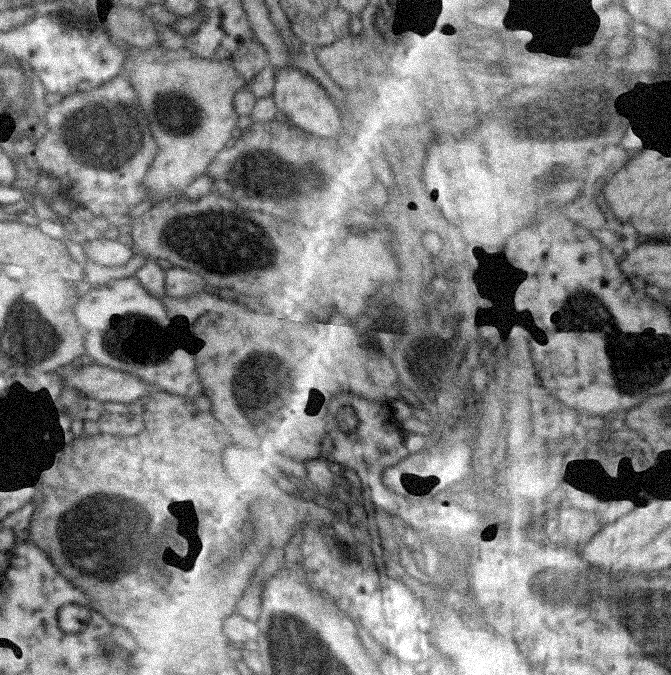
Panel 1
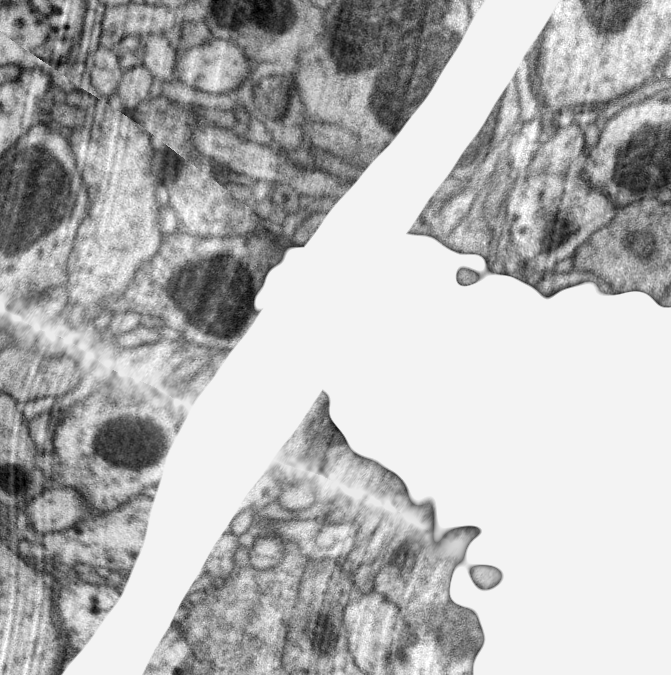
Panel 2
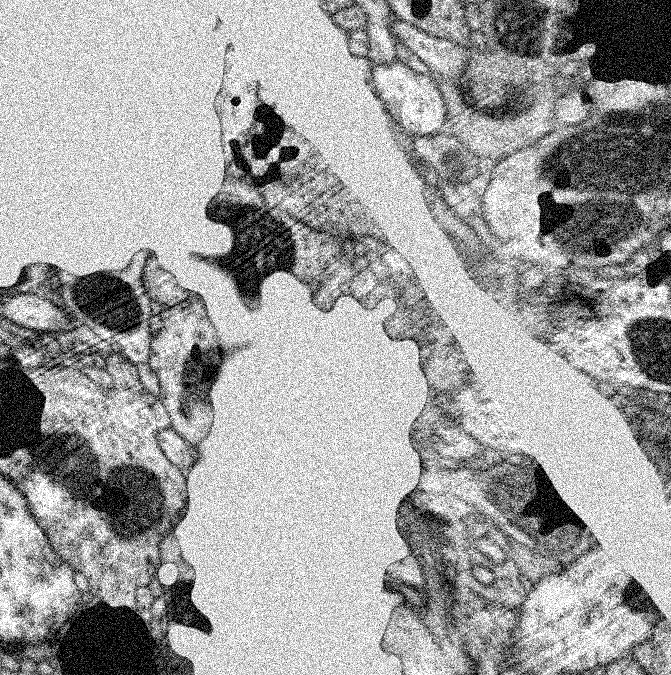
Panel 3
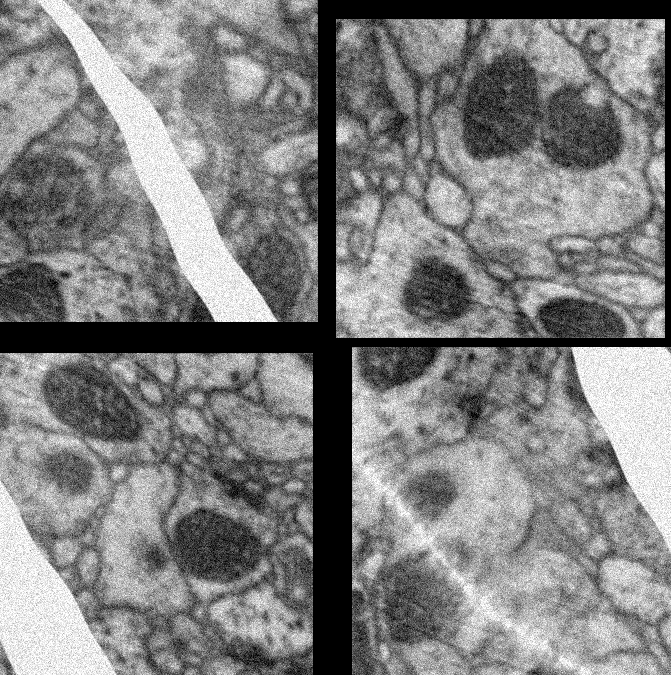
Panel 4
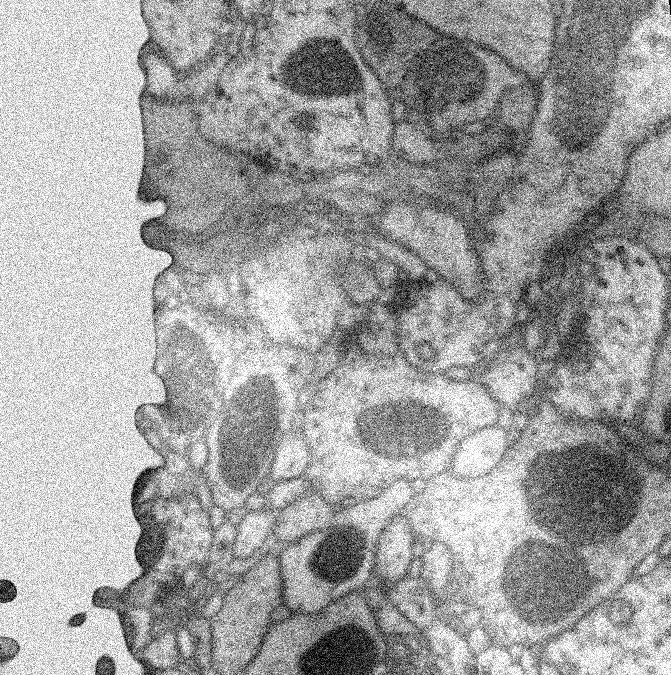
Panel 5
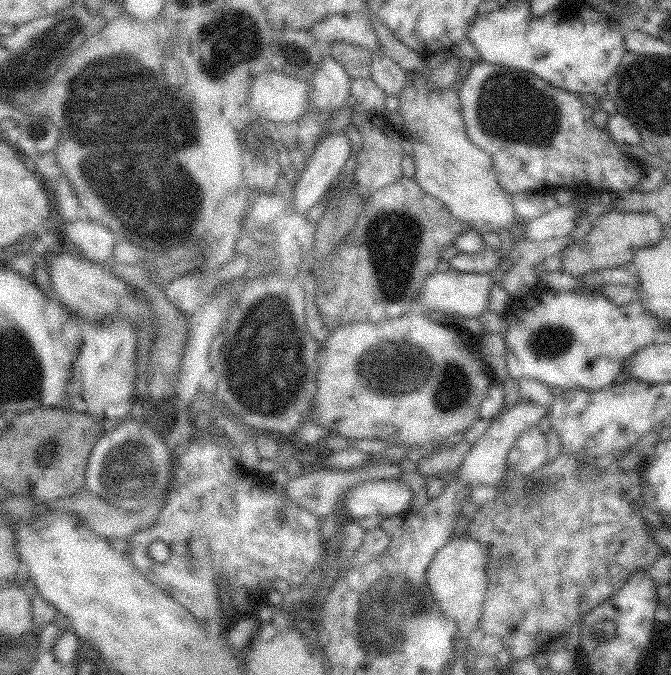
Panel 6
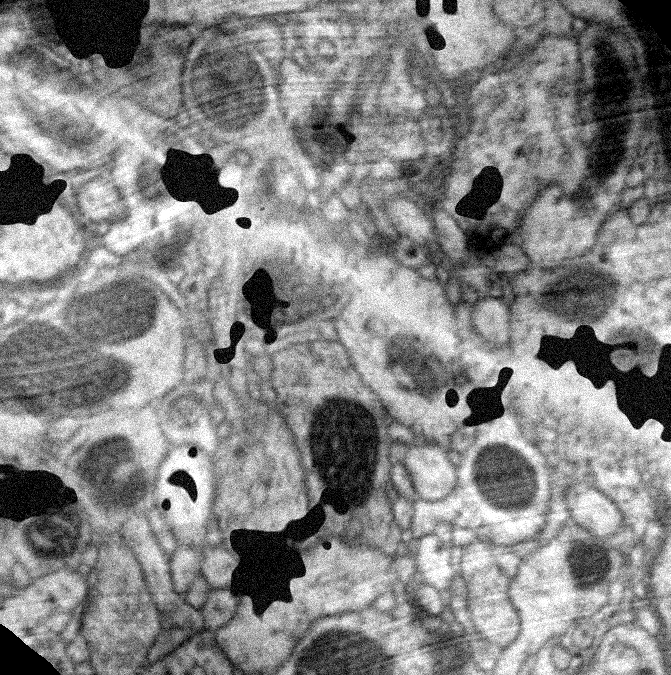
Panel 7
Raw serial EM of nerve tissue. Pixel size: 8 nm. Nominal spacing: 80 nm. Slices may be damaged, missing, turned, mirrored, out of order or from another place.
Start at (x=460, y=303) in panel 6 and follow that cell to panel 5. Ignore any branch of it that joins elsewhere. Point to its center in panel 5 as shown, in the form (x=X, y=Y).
(x=306, y=515)

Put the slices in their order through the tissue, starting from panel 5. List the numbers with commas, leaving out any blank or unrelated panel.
5, 1, 4, 3, 7, 2, 6

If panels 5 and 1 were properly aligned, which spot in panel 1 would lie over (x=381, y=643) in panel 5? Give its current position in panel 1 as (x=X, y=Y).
(x=33, y=372)

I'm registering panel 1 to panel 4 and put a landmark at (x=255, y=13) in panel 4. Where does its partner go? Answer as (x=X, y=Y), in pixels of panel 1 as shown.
(x=444, y=626)

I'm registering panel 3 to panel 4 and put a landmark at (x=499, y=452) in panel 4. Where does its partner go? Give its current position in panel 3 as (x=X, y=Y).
(x=517, y=256)

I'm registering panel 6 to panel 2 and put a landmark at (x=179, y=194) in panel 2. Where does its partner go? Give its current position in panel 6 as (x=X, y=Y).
(x=393, y=151)

